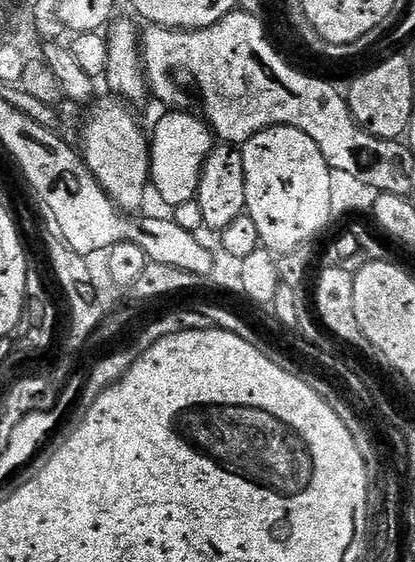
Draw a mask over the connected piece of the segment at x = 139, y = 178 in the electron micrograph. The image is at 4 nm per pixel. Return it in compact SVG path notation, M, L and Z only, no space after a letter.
M106 94L106 97L101 100L101 98L95 99L93 101L92 107L89 109L90 117L86 120L86 125L82 128L82 146L80 145L80 155L83 160L86 161L86 166L88 170L92 172L95 178L98 179L100 186L103 190L110 196L110 199L114 201L114 203L118 206L119 209L122 210L138 210L142 203L146 200L146 188L148 192L148 185L150 184L150 136L148 135L147 129L146 132L142 129L142 124L140 121L134 117L134 112L129 103L127 101L113 95L113 94Z

